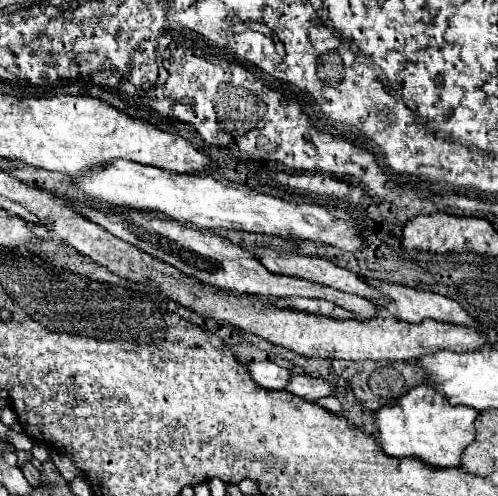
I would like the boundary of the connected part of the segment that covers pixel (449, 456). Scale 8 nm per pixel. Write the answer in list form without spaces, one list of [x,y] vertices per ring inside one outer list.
[[[420,384],[402,398],[398,398],[394,404],[384,406],[376,414],[378,438],[382,450],[388,456],[396,456],[396,458],[416,456],[428,462],[430,466],[452,468],[452,466],[460,466],[462,452],[466,450],[468,444],[474,442],[476,416],[478,416],[476,410],[468,406],[452,406],[440,390],[436,390],[434,386]]]

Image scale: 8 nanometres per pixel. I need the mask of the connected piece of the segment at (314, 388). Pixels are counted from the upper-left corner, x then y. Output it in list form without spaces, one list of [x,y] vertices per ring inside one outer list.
[[[300,374],[300,376],[292,376],[288,388],[288,392],[304,398],[304,400],[320,400],[324,396],[334,396],[336,394],[336,386],[328,380],[322,380],[322,378],[312,378],[312,376],[306,376],[306,374]]]

